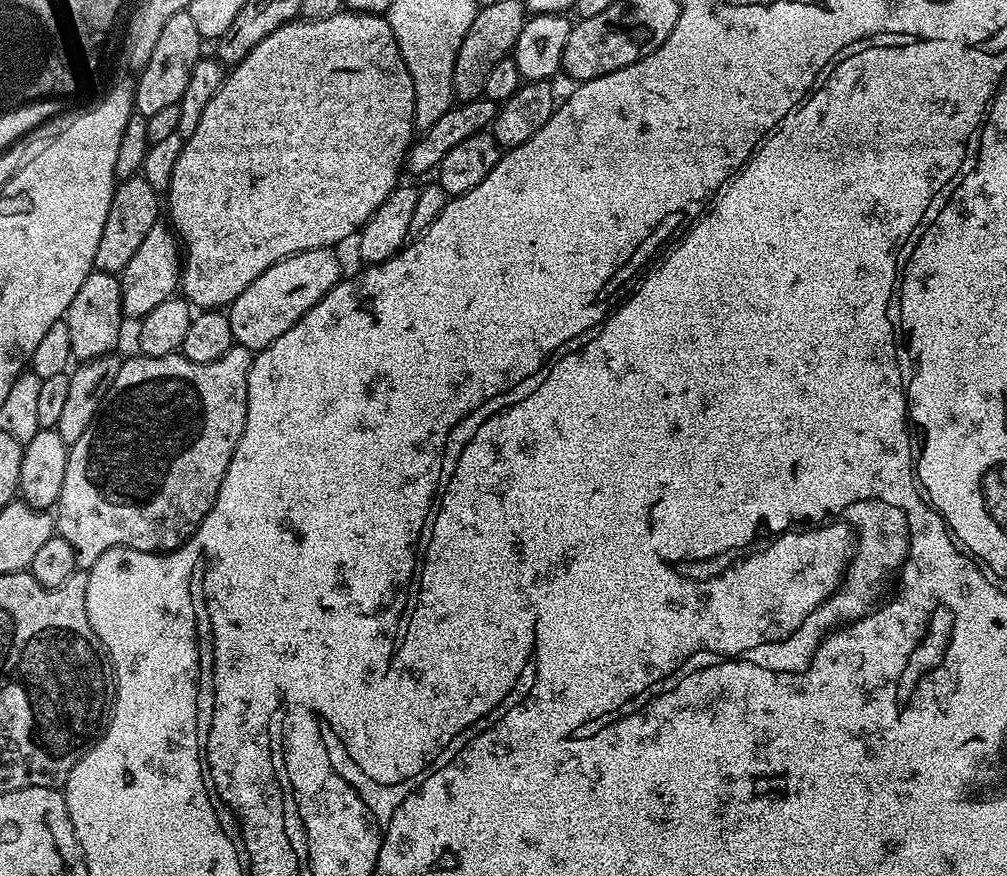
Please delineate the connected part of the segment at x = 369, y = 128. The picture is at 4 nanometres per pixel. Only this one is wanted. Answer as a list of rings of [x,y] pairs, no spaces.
[[[342,10],[321,20],[294,19],[289,24],[278,26],[274,34],[262,38],[262,42],[258,42],[258,46],[254,46],[254,50],[250,50],[250,54],[227,73],[218,94],[210,98],[210,106],[202,110],[202,118],[198,118],[198,130],[185,139],[182,154],[178,154],[178,162],[174,162],[174,174],[166,193],[166,216],[169,216],[170,227],[182,245],[180,288],[183,299],[200,310],[223,309],[231,305],[238,294],[242,294],[242,290],[246,290],[246,286],[250,286],[250,282],[262,274],[262,270],[270,270],[274,262],[293,256],[295,252],[332,248],[351,236],[353,239],[374,214],[374,210],[378,210],[378,206],[382,206],[382,202],[386,202],[386,198],[398,186],[401,179],[399,168],[405,167],[408,149],[414,143],[415,101],[408,67],[394,38],[394,30],[383,15]]]

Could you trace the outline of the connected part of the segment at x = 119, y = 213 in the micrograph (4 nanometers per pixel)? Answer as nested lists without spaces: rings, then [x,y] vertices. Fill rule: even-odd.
[[[133,174],[121,179],[112,190],[110,210],[106,214],[106,226],[102,226],[102,238],[98,241],[98,251],[94,253],[93,269],[98,272],[119,274],[124,271],[126,262],[134,258],[138,246],[142,246],[146,234],[154,230],[154,226],[162,216],[161,193],[144,180],[143,175]]]

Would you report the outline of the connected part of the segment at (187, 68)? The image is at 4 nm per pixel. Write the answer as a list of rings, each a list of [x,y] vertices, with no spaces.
[[[186,10],[172,13],[162,26],[162,34],[154,46],[154,54],[146,57],[148,64],[140,76],[140,82],[134,86],[134,108],[141,116],[153,116],[166,106],[180,103],[186,86],[190,83],[190,74],[194,66],[202,59],[200,52],[202,37],[194,18]]]

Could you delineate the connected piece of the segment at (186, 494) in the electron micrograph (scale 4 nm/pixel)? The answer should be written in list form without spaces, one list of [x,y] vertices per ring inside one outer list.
[[[233,343],[222,358],[205,364],[190,362],[183,354],[135,355],[121,363],[86,434],[70,445],[62,494],[54,508],[55,531],[74,546],[77,565],[84,570],[111,548],[167,554],[185,544],[214,506],[246,422],[251,348]]]

